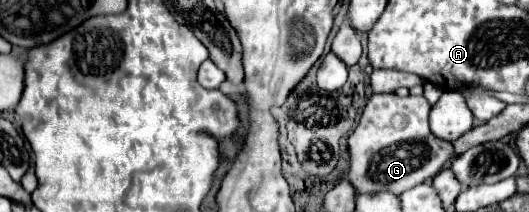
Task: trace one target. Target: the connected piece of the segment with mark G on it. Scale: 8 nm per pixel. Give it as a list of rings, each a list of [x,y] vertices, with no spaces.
[[[376,93],[370,97],[358,127],[348,139],[348,179],[358,193],[392,191],[400,195],[444,169],[444,165],[454,157],[454,145],[432,135],[428,125],[430,109],[432,105],[426,97],[398,97],[394,93]]]

